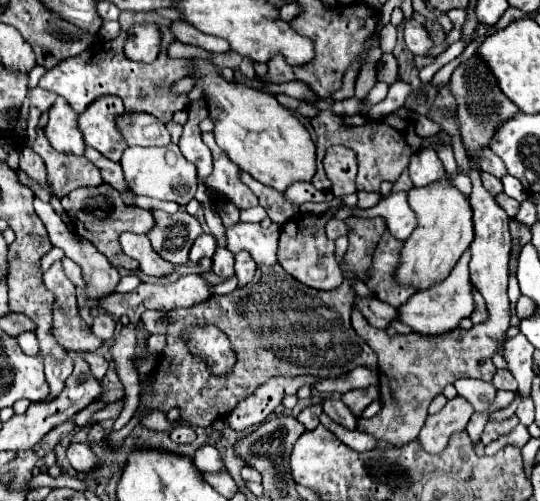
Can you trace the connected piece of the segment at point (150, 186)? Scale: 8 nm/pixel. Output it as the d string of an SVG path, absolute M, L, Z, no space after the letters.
M168 144L164 148L142 148L142 146L130 146L122 154L122 170L124 178L130 186L130 190L138 196L148 196L156 200L170 200L180 206L186 206L190 200L194 200L198 178L196 178L196 166L188 162L180 148L176 144Z

